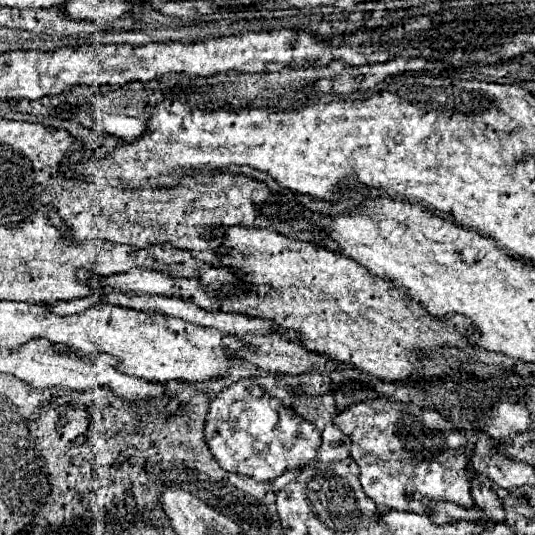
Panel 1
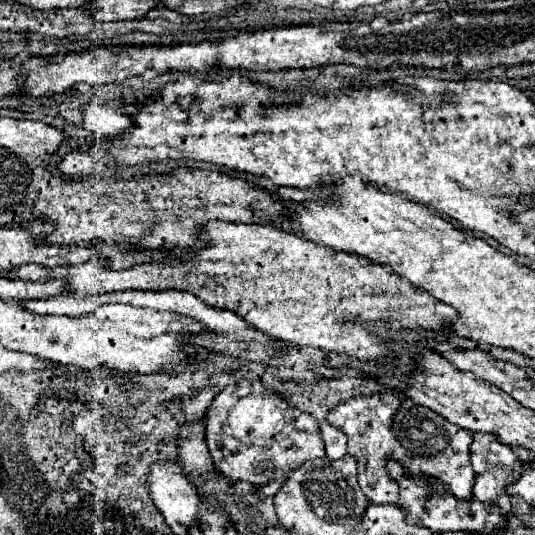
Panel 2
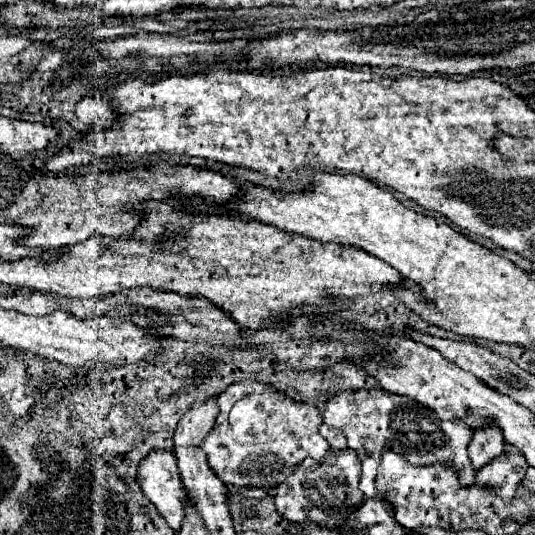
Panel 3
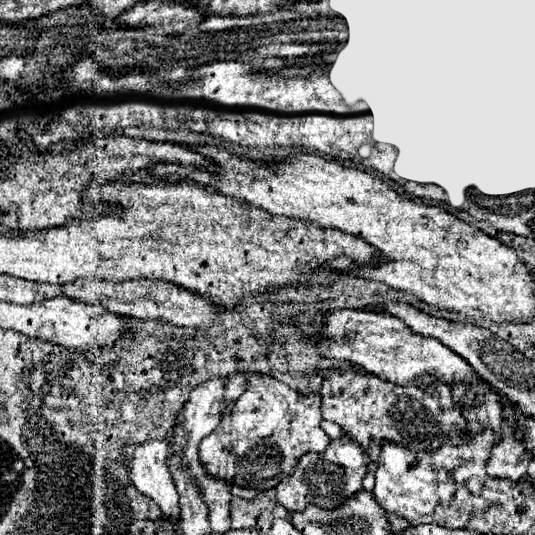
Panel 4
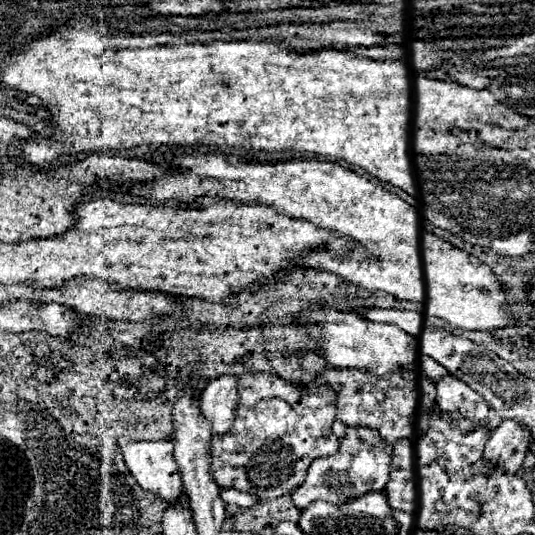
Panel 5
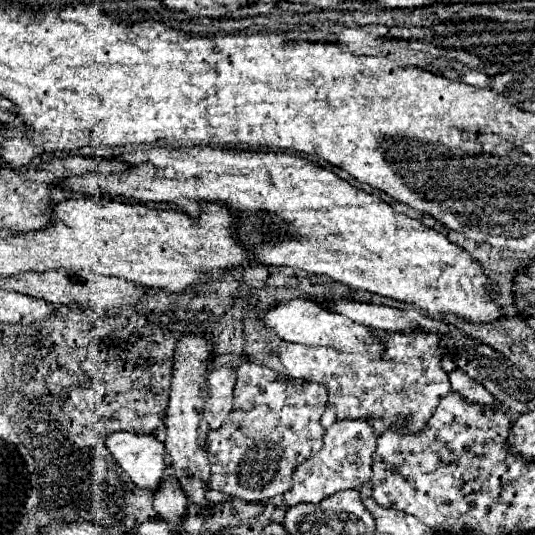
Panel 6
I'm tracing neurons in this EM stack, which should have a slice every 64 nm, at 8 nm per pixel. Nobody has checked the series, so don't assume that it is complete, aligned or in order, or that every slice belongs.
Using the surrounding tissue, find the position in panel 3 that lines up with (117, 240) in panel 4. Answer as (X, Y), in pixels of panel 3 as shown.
(117, 254)

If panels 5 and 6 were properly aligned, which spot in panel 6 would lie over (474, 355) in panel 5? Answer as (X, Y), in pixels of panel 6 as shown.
(484, 355)

